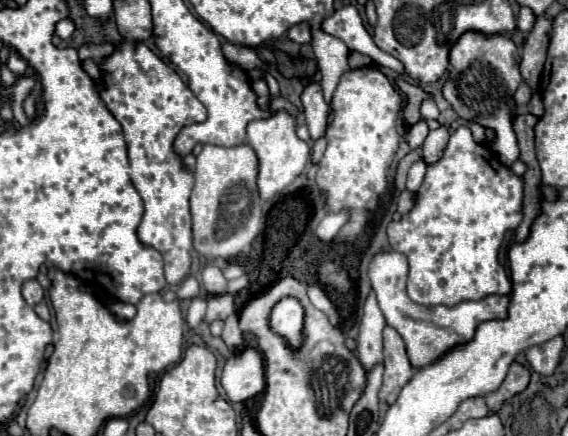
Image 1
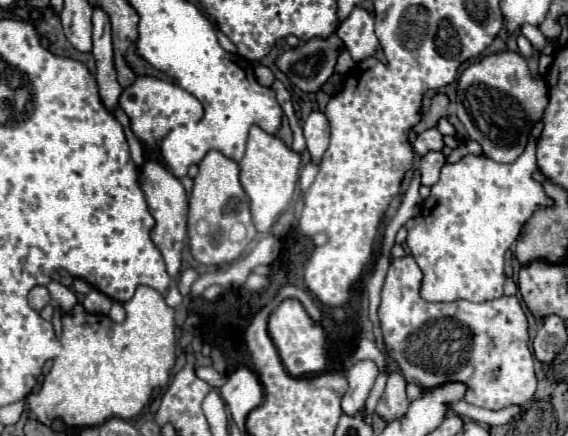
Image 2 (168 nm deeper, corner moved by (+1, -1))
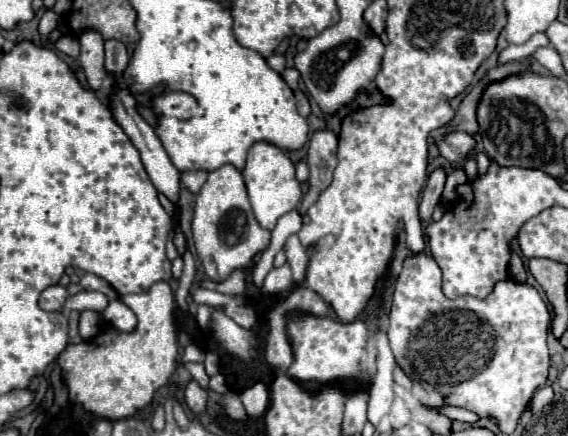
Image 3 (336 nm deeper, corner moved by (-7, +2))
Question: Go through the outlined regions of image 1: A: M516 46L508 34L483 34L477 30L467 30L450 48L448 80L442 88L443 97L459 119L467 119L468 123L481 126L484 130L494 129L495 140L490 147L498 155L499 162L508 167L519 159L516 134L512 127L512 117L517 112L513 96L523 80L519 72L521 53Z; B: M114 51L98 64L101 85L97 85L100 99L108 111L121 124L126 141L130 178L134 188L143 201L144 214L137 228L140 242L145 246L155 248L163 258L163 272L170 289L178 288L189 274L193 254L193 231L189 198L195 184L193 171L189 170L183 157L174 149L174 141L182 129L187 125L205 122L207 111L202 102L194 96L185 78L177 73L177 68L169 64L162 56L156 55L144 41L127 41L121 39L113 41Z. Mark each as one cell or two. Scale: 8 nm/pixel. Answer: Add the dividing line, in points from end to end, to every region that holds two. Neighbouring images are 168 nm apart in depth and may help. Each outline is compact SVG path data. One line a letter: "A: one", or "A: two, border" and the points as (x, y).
A: one
B: one

